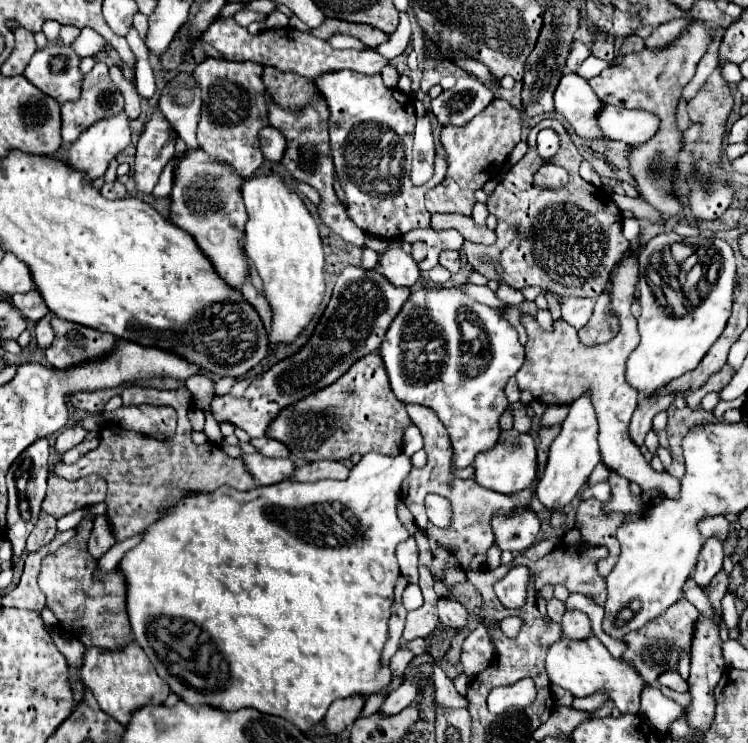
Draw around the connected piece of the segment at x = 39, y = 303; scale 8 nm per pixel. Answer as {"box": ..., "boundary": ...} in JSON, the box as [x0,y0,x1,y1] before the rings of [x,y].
{"box":[11,288,49,322],"boundary":[[[33,288],[33,290],[27,292],[27,294],[13,294],[13,296],[11,296],[11,302],[23,312],[23,316],[27,316],[27,318],[31,318],[33,322],[37,322],[43,314],[49,312],[49,308],[47,308],[43,296],[39,296],[39,294],[41,294],[41,292],[39,292],[37,288]]]}

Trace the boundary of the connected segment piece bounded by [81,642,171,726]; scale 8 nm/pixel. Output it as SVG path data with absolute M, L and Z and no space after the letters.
M131 642L123 652L109 652L109 650L101 650L101 648L87 650L85 664L81 668L81 680L95 694L101 710L123 726L129 724L131 714L135 710L149 706L149 704L159 706L165 702L165 698L171 692L169 686L165 684L165 680L161 680L157 676L155 668L149 662L149 658L145 656L145 652L141 652L141 648L135 642Z

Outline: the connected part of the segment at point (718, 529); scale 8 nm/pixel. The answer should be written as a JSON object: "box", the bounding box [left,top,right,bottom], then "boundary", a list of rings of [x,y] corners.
{"box":[701,516,729,544],"boundary":[[[715,516],[715,518],[703,520],[703,522],[701,522],[701,534],[703,534],[705,538],[717,536],[719,542],[723,544],[723,542],[729,538],[729,520],[723,518],[723,516]]]}

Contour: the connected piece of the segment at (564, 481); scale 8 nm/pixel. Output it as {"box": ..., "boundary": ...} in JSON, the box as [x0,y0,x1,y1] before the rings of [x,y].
{"box":[537,396,601,512],"boundary":[[[581,396],[573,404],[569,404],[569,416],[563,421],[560,434],[549,448],[549,460],[537,484],[537,496],[545,510],[563,512],[563,508],[581,492],[581,486],[589,480],[593,468],[599,462],[601,456],[597,444],[597,414],[589,396]]]}

